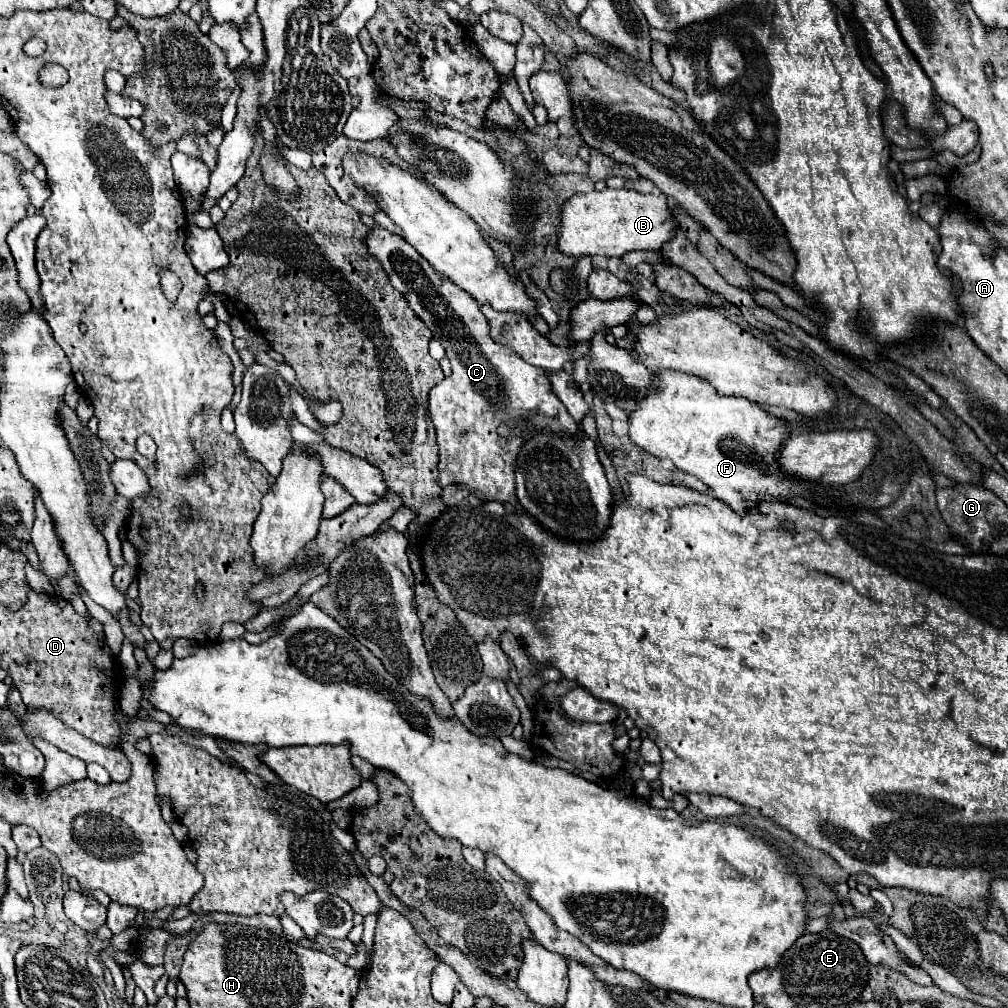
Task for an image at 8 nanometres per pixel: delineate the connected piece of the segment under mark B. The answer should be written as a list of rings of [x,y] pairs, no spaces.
[[[604,188],[604,190],[594,190],[588,194],[574,194],[562,208],[562,220],[558,226],[558,250],[562,250],[564,254],[582,258],[582,256],[594,256],[594,254],[602,254],[602,256],[624,256],[626,252],[632,250],[660,250],[664,242],[674,238],[674,230],[678,228],[676,218],[670,212],[668,206],[668,198],[666,194],[642,194],[636,190],[612,190],[612,188]]]

